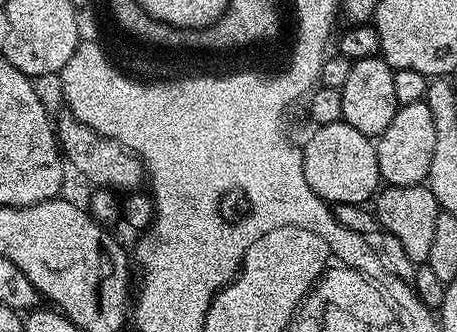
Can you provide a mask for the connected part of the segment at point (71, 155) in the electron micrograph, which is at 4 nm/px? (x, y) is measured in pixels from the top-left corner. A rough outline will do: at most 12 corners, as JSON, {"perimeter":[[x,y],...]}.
{"perimeter":[[68,113],[55,123],[68,166],[101,189],[137,191],[136,154]]}

